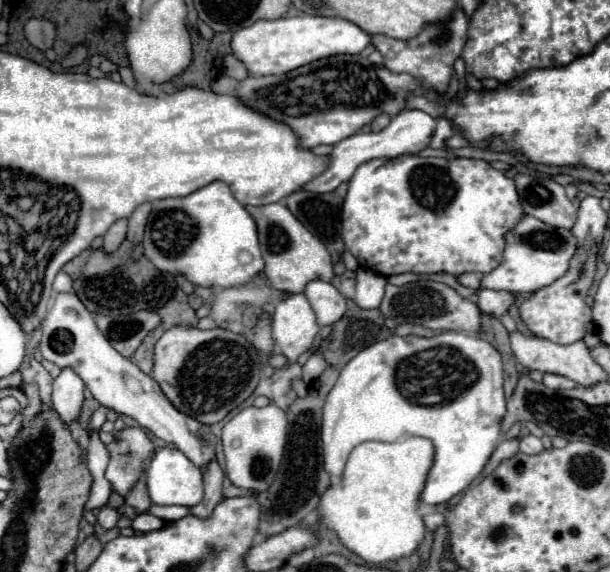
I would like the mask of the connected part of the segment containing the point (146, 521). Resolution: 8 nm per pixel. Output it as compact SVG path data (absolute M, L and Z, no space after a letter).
M142 513L142 515L138 515L132 521L132 529L140 531L140 533L144 533L144 531L156 531L156 529L162 529L162 527L164 527L162 519L158 519L158 517L150 515L150 513Z

